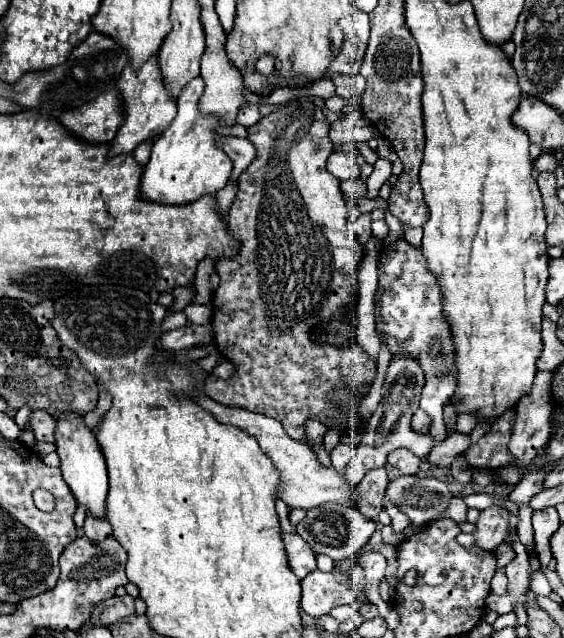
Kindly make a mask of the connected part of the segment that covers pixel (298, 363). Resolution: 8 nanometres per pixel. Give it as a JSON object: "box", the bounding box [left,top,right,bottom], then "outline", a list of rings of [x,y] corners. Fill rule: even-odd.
{"box":[204,101,378,443],"outline":[[[294,101],[248,127],[246,139],[254,143],[256,157],[240,175],[238,193],[228,215],[230,235],[240,243],[240,249],[232,259],[216,261],[222,281],[212,299],[214,343],[218,353],[234,365],[234,375],[230,379],[210,375],[204,383],[204,393],[210,399],[278,419],[286,433],[300,443],[306,441],[306,419],[310,415],[318,417],[328,429],[352,433],[354,427],[350,423],[360,415],[362,399],[368,393],[364,387],[374,381],[378,367],[356,341],[350,347],[318,347],[310,339],[314,325],[326,323],[326,319],[338,319],[350,303],[354,307],[358,305],[358,269],[364,259],[364,247],[346,221],[348,207],[340,191],[340,181],[326,171],[326,161],[334,151],[328,139],[328,127],[330,123],[320,107]],[[342,387],[350,387],[358,399],[346,411],[330,399],[330,393]]]}

